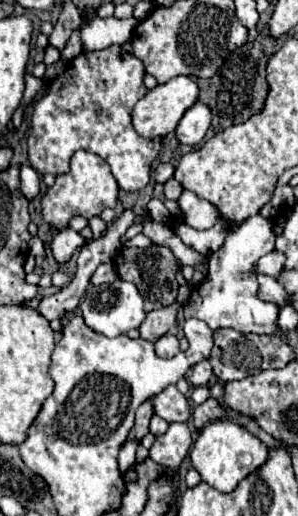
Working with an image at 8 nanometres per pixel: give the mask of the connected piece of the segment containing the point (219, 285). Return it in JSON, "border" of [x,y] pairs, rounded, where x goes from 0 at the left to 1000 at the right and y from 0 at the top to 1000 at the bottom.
{"border":[[[876,417],[822,424],[809,436],[775,440],[748,479],[695,498],[695,533],[668,552],[648,556],[634,583],[614,591],[621,618],[674,618],[715,641],[735,634],[775,634],[802,645],[896,645],[943,649],[930,641],[936,595],[862,579],[862,529],[856,510],[923,483],[923,436]]]}

